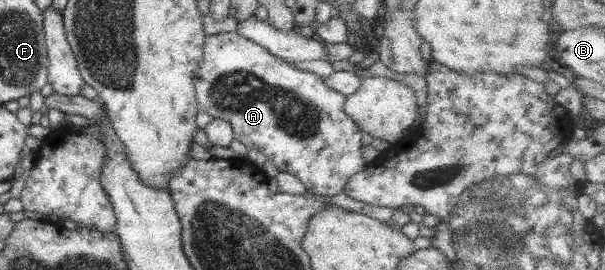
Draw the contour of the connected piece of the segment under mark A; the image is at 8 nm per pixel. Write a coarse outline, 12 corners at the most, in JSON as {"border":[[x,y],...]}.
{"border":[[233,31],[206,35],[199,112],[306,191],[369,165],[347,96]]}

